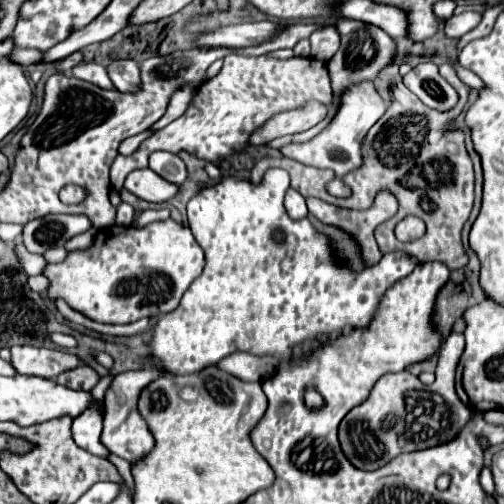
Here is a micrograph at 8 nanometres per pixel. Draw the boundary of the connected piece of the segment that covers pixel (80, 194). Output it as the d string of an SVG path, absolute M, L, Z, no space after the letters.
M70 184L70 186L66 186L66 188L60 192L60 200L62 200L64 204L78 204L78 202L82 202L84 198L86 198L86 190L80 188L80 186L76 186L76 184Z

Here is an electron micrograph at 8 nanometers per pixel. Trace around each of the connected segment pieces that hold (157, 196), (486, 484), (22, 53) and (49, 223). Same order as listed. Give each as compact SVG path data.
M150 168L130 172L124 180L124 188L146 202L166 202L178 192L178 186L170 186L170 182L158 178L158 174L154 174Z
M484 466L480 473L480 483L486 493L493 495L495 493L495 485L491 469Z
M18 50L18 64L26 66L26 68L34 68L40 62L42 52L38 50Z
M48 214L46 218L38 218L34 222L24 224L24 246L34 252L34 254L44 254L48 246L64 246L64 242L68 242L72 236L82 234L84 230L90 228L90 220L86 216L78 216L78 214Z

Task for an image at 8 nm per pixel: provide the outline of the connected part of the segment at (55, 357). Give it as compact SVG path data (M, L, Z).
M12 346L10 364L18 374L42 376L42 378L56 378L58 374L80 366L82 362L68 352L62 350L48 350L48 348L34 348L34 346Z

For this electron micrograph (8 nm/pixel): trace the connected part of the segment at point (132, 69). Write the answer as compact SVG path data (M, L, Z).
M122 60L122 62L116 62L116 64L110 64L106 68L112 84L122 90L122 92L132 92L132 90L138 90L138 66L132 62L132 60Z

